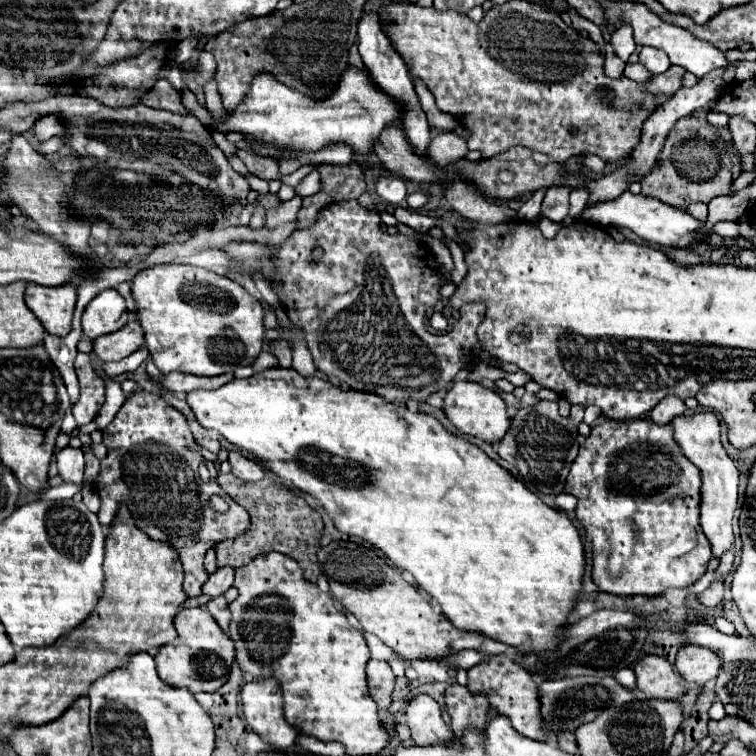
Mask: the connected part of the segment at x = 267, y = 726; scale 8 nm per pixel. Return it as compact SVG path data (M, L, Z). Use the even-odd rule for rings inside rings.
M274 678L246 682L242 688L242 704L250 728L262 738L264 744L276 750L286 750L296 744L298 732L280 712L282 692Z

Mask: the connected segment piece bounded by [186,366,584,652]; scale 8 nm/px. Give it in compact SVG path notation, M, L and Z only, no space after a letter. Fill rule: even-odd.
M282 366L268 368L264 372L254 374L252 378L232 380L216 390L188 392L186 402L190 404L196 420L204 428L216 430L228 442L250 452L252 456L256 456L256 460L264 462L280 480L290 482L294 488L318 498L340 532L354 534L354 536L370 542L372 546L380 548L392 560L392 564L396 568L408 570L416 578L416 582L442 606L442 612L448 616L448 620L456 628L476 630L488 638L494 638L494 640L500 640L504 644L518 648L518 652L554 650L558 646L558 642L562 638L560 628L566 624L566 616L572 610L572 606L576 604L576 594L582 586L584 546L582 546L578 530L574 528L574 524L568 520L566 514L546 506L536 494L532 494L508 470L504 470L500 464L496 464L492 458L488 458L484 450L480 450L476 444L448 432L434 416L408 410L408 420L406 420L400 404L386 402L378 394L366 394L366 392L356 392L356 390L344 392L328 380L322 380L318 376L304 378L294 368L282 368Z

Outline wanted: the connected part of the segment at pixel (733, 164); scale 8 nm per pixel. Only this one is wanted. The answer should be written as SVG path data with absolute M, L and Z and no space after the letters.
M686 116L676 122L658 156L658 166L642 178L642 194L656 198L674 208L688 208L688 204L708 204L718 194L730 192L730 182L740 174L740 160L732 148L728 130L716 130L706 118Z

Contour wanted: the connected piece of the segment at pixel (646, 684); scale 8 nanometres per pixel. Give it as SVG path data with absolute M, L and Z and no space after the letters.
M642 656L634 664L634 672L638 690L644 692L646 698L678 700L684 694L684 688L680 686L680 676L662 656Z

